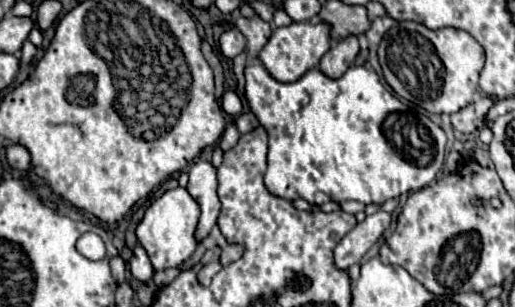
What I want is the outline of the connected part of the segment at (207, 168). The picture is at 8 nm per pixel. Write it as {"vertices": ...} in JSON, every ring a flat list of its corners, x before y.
{"vertices":[[197,161,191,165,187,191,201,207,199,229,197,229,197,239,201,241,215,225,219,207,221,207,221,201,217,195,217,169,213,167,211,161]]}

